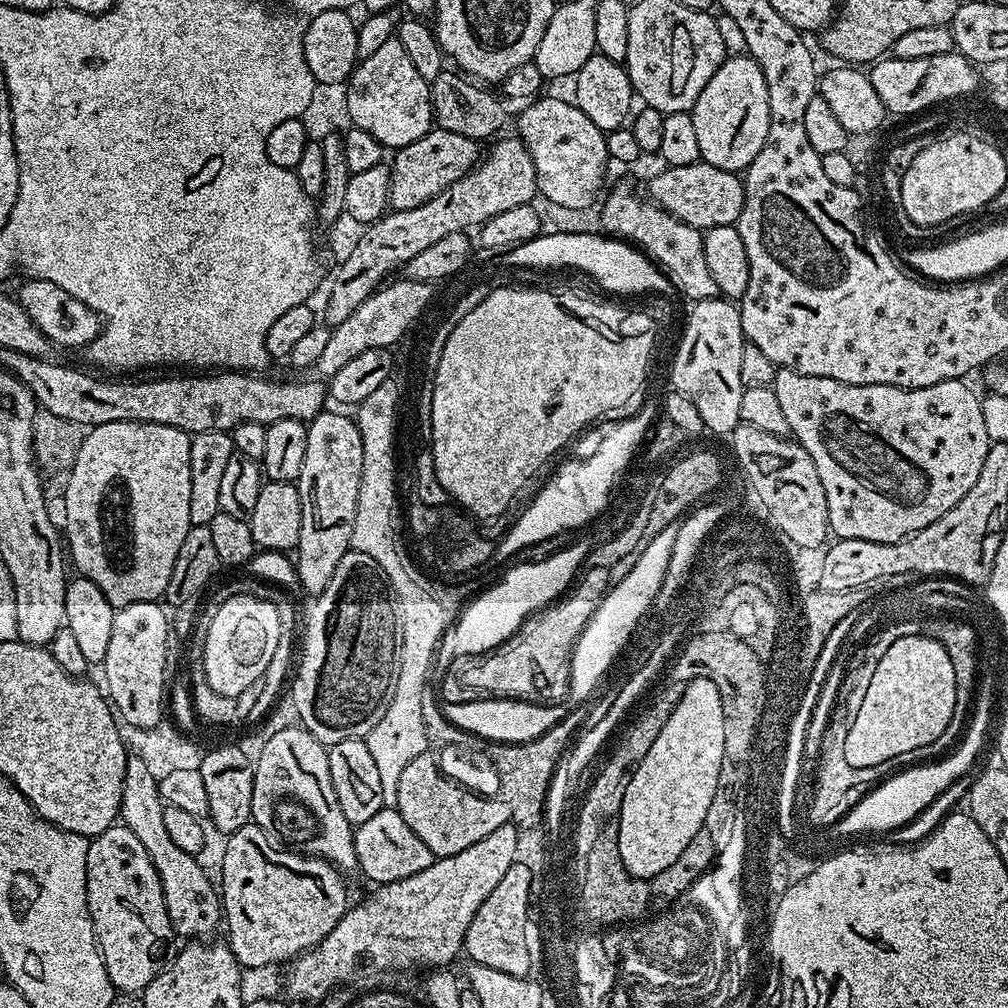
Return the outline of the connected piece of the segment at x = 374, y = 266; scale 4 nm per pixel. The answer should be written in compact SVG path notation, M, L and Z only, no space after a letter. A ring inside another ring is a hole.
M519 138L499 140L495 141L497 144L489 152L487 149L486 155L471 172L467 172L458 182L446 186L442 194L430 198L417 208L389 211L367 225L350 258L340 262L337 272L334 272L335 281L326 313L329 325L346 322L346 318L350 318L350 314L354 314L354 310L358 310L358 306L362 306L362 302L366 302L366 298L370 298L370 294L374 294L389 277L399 273L412 258L422 250L429 249L434 242L441 241L446 234L479 229L490 218L506 210L514 210L514 206L531 204L537 199L534 160L530 150Z

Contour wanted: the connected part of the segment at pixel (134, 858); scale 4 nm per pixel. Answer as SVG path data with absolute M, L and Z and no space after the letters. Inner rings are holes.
M119 822L88 841L86 902L113 989L120 994L143 993L162 971L174 933L158 870L154 870L146 846Z

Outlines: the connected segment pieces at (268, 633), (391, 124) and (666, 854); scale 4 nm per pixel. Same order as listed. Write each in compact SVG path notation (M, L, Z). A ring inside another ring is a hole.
M234 596L222 603L218 614L211 619L210 630L207 631L206 644L204 646L205 678L210 691L216 691L222 695L242 694L246 686L253 685L259 679L263 679L264 671L270 665L270 658L278 647L279 618L278 610L268 600L254 596Z
M395 38L383 43L370 57L361 59L346 81L349 118L357 128L374 134L388 150L399 150L418 142L432 131L432 90L429 81L414 70L402 42Z
M706 678L688 680L681 700L662 726L653 746L633 770L630 784L622 800L620 829L618 830L618 854L625 870L638 879L650 879L659 874L686 849L690 840L704 825L710 804L718 798L716 787L721 787L721 745L724 743L723 728L719 723L722 714L722 698L718 686Z

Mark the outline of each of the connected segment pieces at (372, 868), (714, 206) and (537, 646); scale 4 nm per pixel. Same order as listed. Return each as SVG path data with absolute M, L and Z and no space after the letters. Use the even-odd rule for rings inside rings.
M385 806L366 822L362 822L354 832L354 854L359 875L373 880L379 886L398 882L402 878L410 878L410 874L418 874L418 870L426 870L433 862L432 851L410 826L406 826L406 818L397 812L395 807Z
M693 164L665 167L663 171L649 182L647 195L674 218L701 230L736 223L744 205L744 181L737 173L710 165L696 168Z
M609 569L585 571L571 585L567 594L544 605L539 612L533 612L513 636L487 653L492 660L486 654L481 655L480 661L472 664L468 672L464 672L464 684L476 684L476 688L492 688L492 698L526 702L526 694L548 690L556 692L556 702L563 701L570 692L568 683L572 677L572 650L592 621L598 606L608 595L609 587Z

